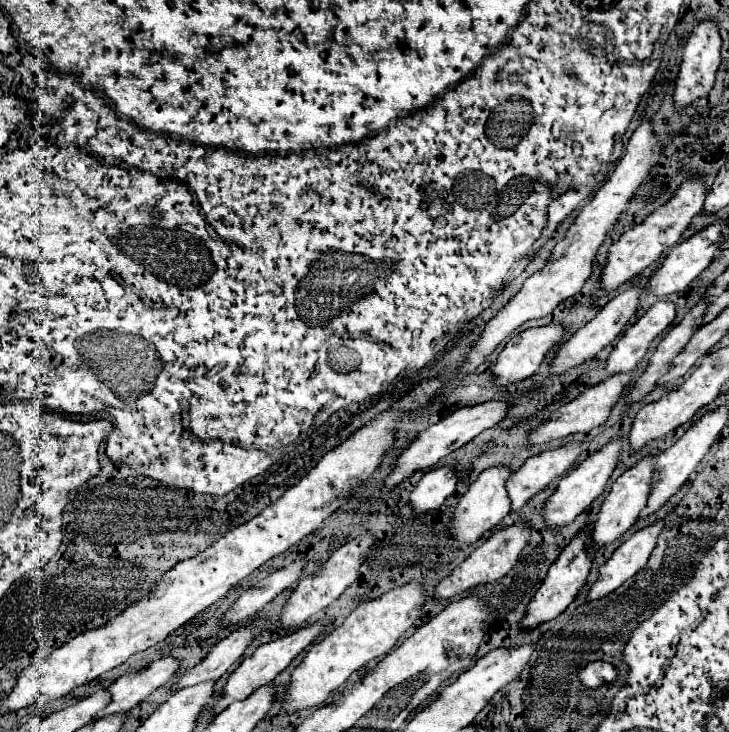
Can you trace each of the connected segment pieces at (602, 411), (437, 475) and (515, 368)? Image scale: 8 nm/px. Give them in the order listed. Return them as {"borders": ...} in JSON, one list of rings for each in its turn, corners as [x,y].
{"borders":[[[[619,372],[619,374],[613,374],[609,376],[607,380],[587,388],[581,396],[577,396],[573,402],[561,406],[555,414],[551,414],[551,418],[541,424],[529,438],[531,444],[543,444],[543,442],[549,442],[553,438],[563,438],[563,436],[569,436],[569,434],[575,434],[575,432],[591,432],[593,428],[601,426],[607,422],[613,406],[619,402],[619,398],[623,396],[623,390],[627,388],[627,384],[635,378],[635,372]]],[[[441,466],[435,470],[429,470],[411,492],[411,506],[415,512],[431,512],[437,510],[449,494],[455,492],[459,474],[451,466]]],[[[547,324],[537,328],[527,328],[513,336],[503,352],[499,354],[497,364],[493,366],[493,374],[497,384],[505,386],[523,378],[529,378],[543,364],[551,346],[557,346],[565,340],[563,324]]]]}

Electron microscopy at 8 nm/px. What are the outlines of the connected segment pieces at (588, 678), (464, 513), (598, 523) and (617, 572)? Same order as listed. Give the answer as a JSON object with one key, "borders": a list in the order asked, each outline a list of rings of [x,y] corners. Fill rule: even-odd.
{"borders":[[[[601,660],[589,662],[585,666],[585,670],[581,670],[581,674],[579,674],[581,684],[585,684],[585,688],[599,688],[607,682],[617,680],[617,676],[619,676],[617,668],[609,662],[601,662]]],[[[503,464],[491,466],[491,468],[483,470],[483,472],[477,476],[477,480],[469,486],[467,494],[459,500],[459,504],[457,504],[455,512],[453,512],[453,524],[451,524],[451,534],[455,536],[453,548],[463,550],[465,546],[469,546],[469,544],[473,544],[477,538],[481,538],[487,530],[495,528],[495,526],[507,516],[507,512],[509,512],[509,508],[511,508],[511,498],[509,498],[509,494],[507,494],[505,484],[507,484],[507,480],[509,480],[509,476],[511,476],[513,472],[515,472],[515,470],[511,468],[511,464],[507,464],[507,466],[503,466]]],[[[653,452],[653,454],[645,456],[645,458],[641,458],[633,468],[629,468],[625,474],[621,474],[611,484],[611,492],[605,498],[605,502],[603,502],[603,506],[601,506],[601,510],[597,514],[597,520],[593,524],[593,540],[595,540],[597,548],[611,544],[621,534],[625,534],[635,524],[635,520],[639,518],[641,510],[647,506],[647,498],[651,494],[651,482],[653,482],[651,474],[653,474],[653,464],[655,464],[657,454],[659,452]]],[[[657,520],[655,524],[637,530],[629,540],[625,540],[613,552],[613,556],[599,568],[599,580],[591,586],[587,598],[597,600],[597,598],[613,592],[627,580],[627,576],[633,576],[635,572],[645,568],[663,526],[665,526],[665,522]]]]}

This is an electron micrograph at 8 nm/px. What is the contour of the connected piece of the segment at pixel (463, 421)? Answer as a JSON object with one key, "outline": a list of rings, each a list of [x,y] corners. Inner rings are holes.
{"outline":[[[491,400],[491,402],[483,402],[483,404],[475,404],[475,406],[463,406],[459,410],[455,410],[453,414],[449,414],[447,418],[443,418],[439,424],[423,430],[417,434],[417,438],[411,442],[411,446],[399,456],[397,460],[397,468],[393,470],[393,474],[385,480],[385,492],[389,492],[395,484],[399,484],[401,480],[409,478],[415,470],[421,468],[431,468],[435,466],[443,456],[451,454],[453,450],[461,448],[463,444],[467,444],[469,440],[473,440],[477,434],[481,434],[487,428],[493,428],[495,424],[499,424],[507,412],[509,412],[511,404],[503,402],[503,400]]]}

